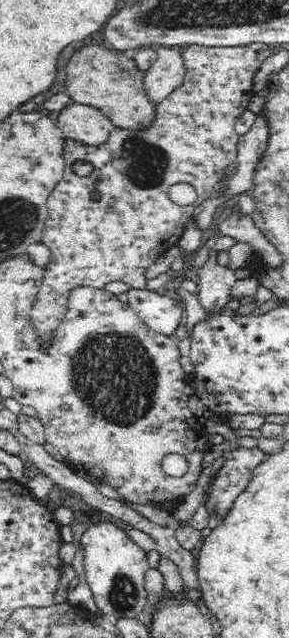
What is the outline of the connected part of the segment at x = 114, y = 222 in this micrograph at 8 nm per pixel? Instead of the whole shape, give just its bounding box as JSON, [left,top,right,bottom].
[30,43,271,343]

